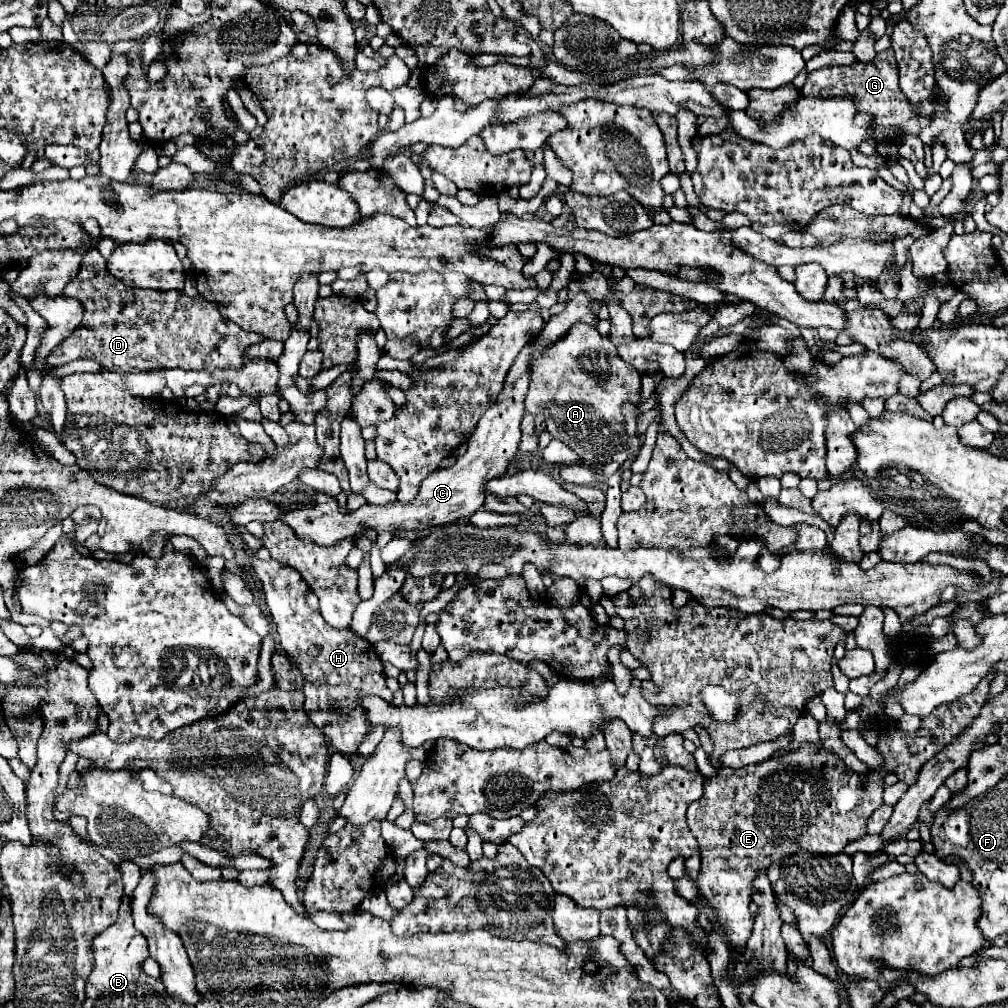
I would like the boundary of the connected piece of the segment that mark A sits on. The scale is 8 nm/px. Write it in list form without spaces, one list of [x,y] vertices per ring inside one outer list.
[[[574,324],[560,342],[550,346],[540,346],[532,362],[532,380],[524,404],[526,404],[526,412],[534,416],[544,414],[546,432],[552,434],[556,440],[564,442],[568,448],[572,448],[582,460],[594,464],[608,464],[608,462],[624,464],[628,458],[632,458],[632,454],[636,456],[638,452],[636,448],[642,446],[642,438],[644,438],[644,434],[640,432],[628,436],[624,430],[624,416],[622,416],[622,404],[630,402],[636,406],[636,410],[642,404],[641,377],[634,367],[626,366],[622,362],[616,350],[604,346],[606,340],[608,338],[602,336],[594,326]]]

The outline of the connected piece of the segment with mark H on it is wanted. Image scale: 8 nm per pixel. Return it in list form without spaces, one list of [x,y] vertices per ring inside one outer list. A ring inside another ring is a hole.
[[[252,558],[250,566],[254,578],[262,582],[266,604],[278,628],[280,646],[304,678],[306,704],[314,706],[306,708],[310,712],[310,720],[326,732],[326,736],[330,738],[336,750],[348,754],[356,752],[356,746],[360,744],[364,730],[356,726],[356,720],[350,722],[350,706],[344,700],[354,696],[356,690],[370,696],[380,696],[384,700],[392,700],[392,690],[388,690],[384,682],[384,668],[378,654],[374,652],[374,646],[370,646],[364,638],[356,636],[350,630],[330,628],[318,610],[306,606],[304,594],[308,586],[294,568],[284,566],[278,560],[258,560],[258,558]],[[306,632],[314,632],[314,640],[306,640]]]

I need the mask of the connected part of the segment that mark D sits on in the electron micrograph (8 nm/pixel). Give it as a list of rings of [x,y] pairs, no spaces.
[[[90,262],[88,266],[82,266],[82,272],[68,282],[64,288],[64,294],[68,298],[76,298],[80,304],[84,304],[84,322],[74,330],[72,336],[68,336],[56,350],[52,350],[50,356],[46,356],[48,366],[60,366],[74,362],[78,358],[96,360],[104,370],[108,372],[136,372],[146,368],[182,368],[182,370],[204,370],[204,372],[216,372],[216,370],[240,370],[244,366],[244,352],[248,346],[258,344],[260,334],[246,332],[224,314],[220,314],[220,306],[216,302],[208,302],[200,296],[188,298],[186,294],[178,290],[142,290],[142,288],[128,288],[118,278],[112,278],[106,268],[96,266],[96,262]]]

